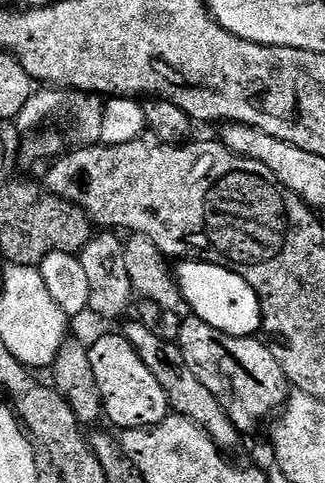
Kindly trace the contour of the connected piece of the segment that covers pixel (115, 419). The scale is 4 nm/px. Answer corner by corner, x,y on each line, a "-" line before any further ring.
123,333
104,335
88,347
90,366
94,368
94,377
98,377
98,389
102,393
104,415
114,426
124,431
139,427
153,427
168,418
170,408
168,398
158,385
157,378
142,363
142,358
131,347

